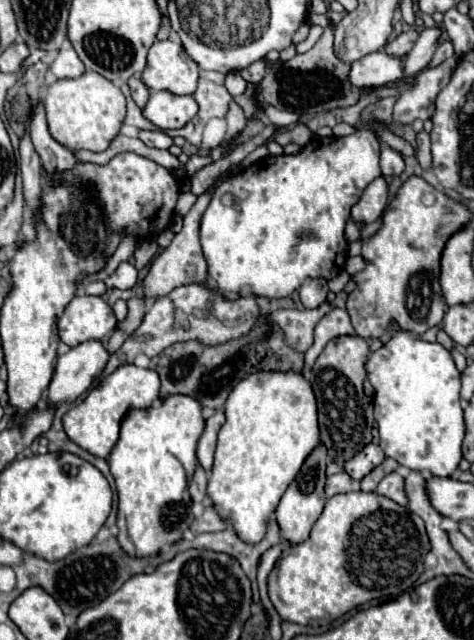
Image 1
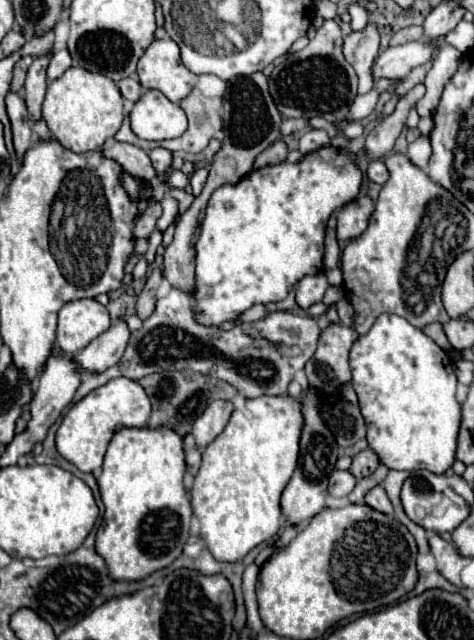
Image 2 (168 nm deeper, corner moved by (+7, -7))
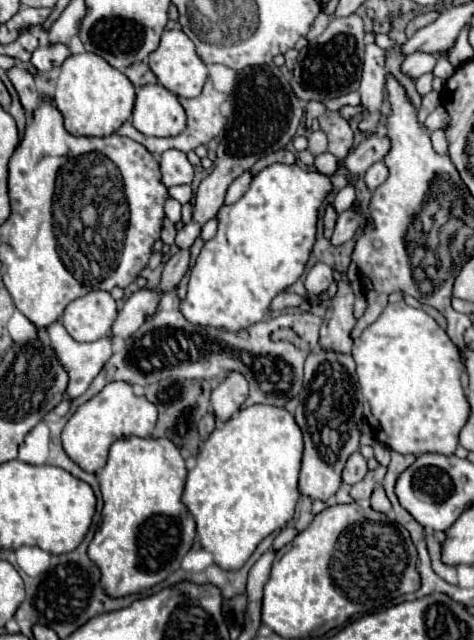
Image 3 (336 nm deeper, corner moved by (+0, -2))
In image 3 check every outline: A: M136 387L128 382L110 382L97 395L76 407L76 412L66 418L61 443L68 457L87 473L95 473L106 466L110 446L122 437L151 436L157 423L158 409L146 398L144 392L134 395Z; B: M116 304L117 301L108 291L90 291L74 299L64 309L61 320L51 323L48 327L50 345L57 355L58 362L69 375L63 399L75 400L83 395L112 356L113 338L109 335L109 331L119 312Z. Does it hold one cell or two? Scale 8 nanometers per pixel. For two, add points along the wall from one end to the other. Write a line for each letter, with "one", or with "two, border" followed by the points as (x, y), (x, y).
A: one
B: two, border (61, 320), (61, 325), (65, 330), (78, 341), (93, 341), (108, 334)

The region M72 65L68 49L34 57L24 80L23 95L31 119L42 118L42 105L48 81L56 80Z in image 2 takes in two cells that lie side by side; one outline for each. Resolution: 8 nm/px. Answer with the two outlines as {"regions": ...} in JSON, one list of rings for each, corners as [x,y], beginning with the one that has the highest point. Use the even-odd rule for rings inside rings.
{"regions":[[[[68,49],[59,50],[52,52],[51,61],[49,61],[47,67],[47,78],[48,81],[56,80],[59,78],[65,70],[67,70],[72,65],[72,59],[69,54]]],[[[52,53],[34,57],[29,66],[24,80],[23,95],[27,103],[27,109],[30,112],[31,119],[42,118],[42,105],[46,95],[48,86],[47,67],[51,61]]]]}

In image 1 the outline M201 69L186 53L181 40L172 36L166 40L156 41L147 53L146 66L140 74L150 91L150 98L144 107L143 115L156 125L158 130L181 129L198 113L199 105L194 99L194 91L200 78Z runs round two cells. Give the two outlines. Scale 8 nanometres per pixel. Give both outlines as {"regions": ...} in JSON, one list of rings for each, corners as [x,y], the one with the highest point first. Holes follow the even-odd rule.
{"regions":[[[[172,36],[156,41],[147,53],[146,66],[140,74],[150,92],[168,91],[174,95],[193,95],[201,69],[186,53],[181,40]]],[[[168,91],[150,92],[143,115],[158,130],[181,129],[198,113],[199,105],[193,95],[174,95]]]]}

